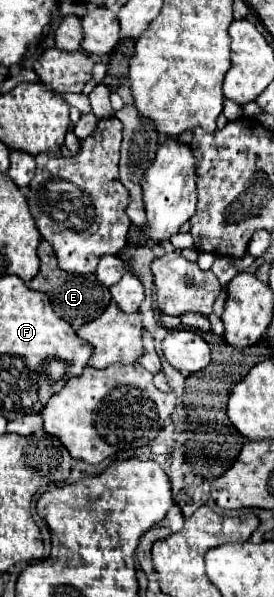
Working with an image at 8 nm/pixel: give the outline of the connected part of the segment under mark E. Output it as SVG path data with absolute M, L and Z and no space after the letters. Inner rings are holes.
M41 241L39 245L39 259L41 259L41 269L35 277L29 279L29 287L35 291L43 291L49 295L51 305L55 309L55 313L61 319L67 319L75 329L81 327L87 321L93 321L95 317L99 317L105 307L111 303L111 293L109 287L105 287L103 283L99 283L93 277L83 277L83 275L75 275L75 273L67 273L63 269L59 269L57 265L57 255L53 251L53 247L47 241Z

